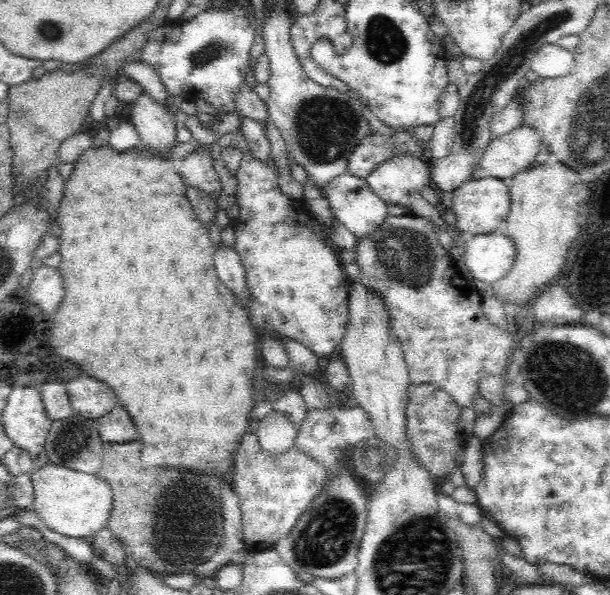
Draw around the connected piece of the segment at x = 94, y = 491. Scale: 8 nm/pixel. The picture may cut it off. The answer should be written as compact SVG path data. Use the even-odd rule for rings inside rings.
M48 464L46 468L36 470L32 476L34 482L34 504L32 508L40 516L42 524L62 536L92 540L94 534L108 528L108 520L114 508L114 492L106 480L82 472L74 472L62 466Z

